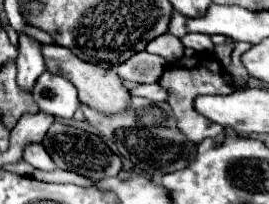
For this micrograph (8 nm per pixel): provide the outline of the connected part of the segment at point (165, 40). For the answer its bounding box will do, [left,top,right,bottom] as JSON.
[146,33,184,63]

